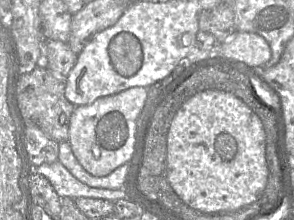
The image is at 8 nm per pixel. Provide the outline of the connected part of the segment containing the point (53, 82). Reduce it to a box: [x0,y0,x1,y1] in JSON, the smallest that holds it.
[16,64,76,143]

